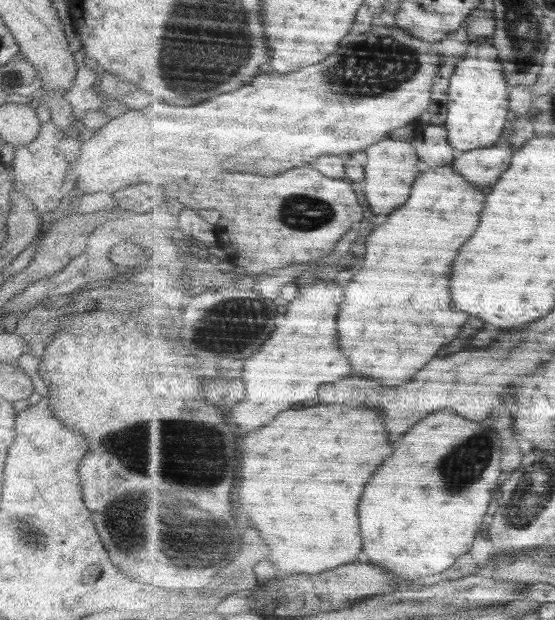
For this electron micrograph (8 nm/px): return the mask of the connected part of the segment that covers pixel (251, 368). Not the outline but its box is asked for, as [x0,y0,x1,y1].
[229,280,351,434]

